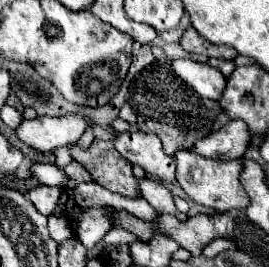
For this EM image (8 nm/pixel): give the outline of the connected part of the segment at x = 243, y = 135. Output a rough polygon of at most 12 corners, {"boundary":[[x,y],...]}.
{"boundary":[[243,120],[199,140],[193,150],[207,158],[235,160],[249,148]]}

